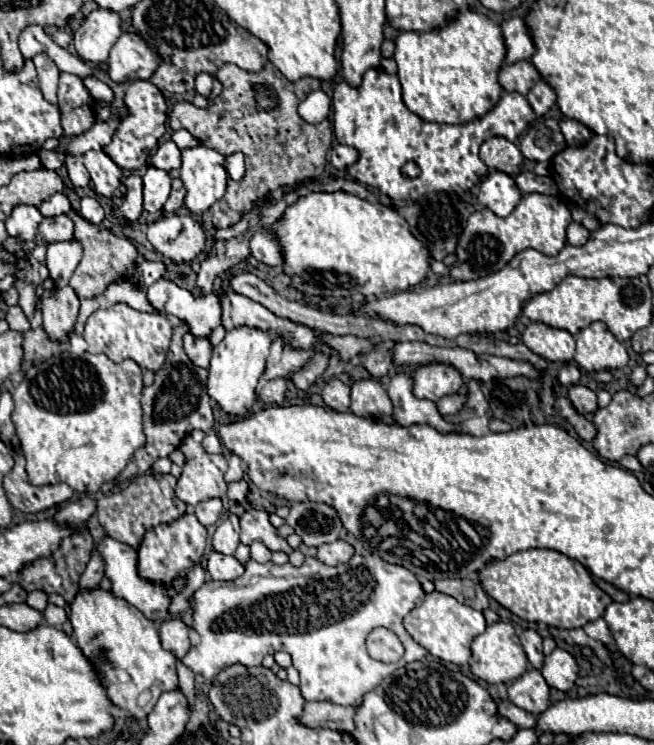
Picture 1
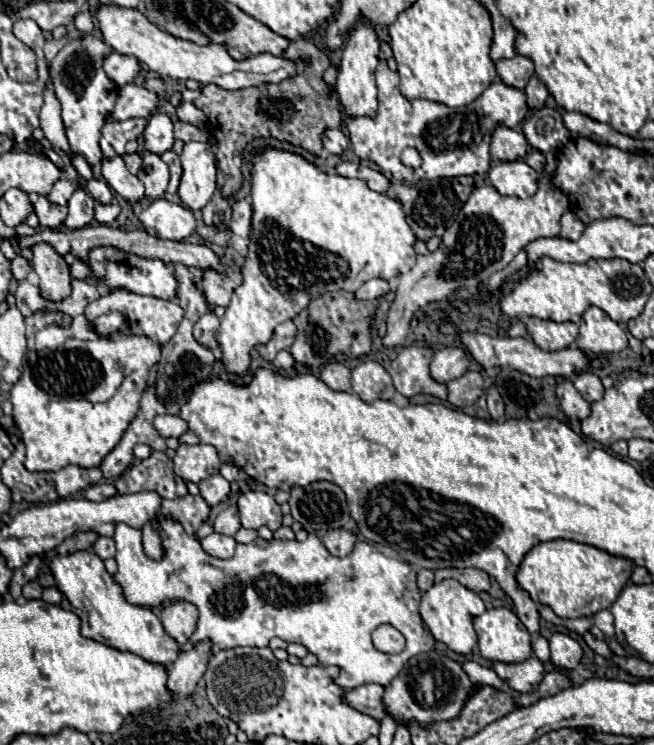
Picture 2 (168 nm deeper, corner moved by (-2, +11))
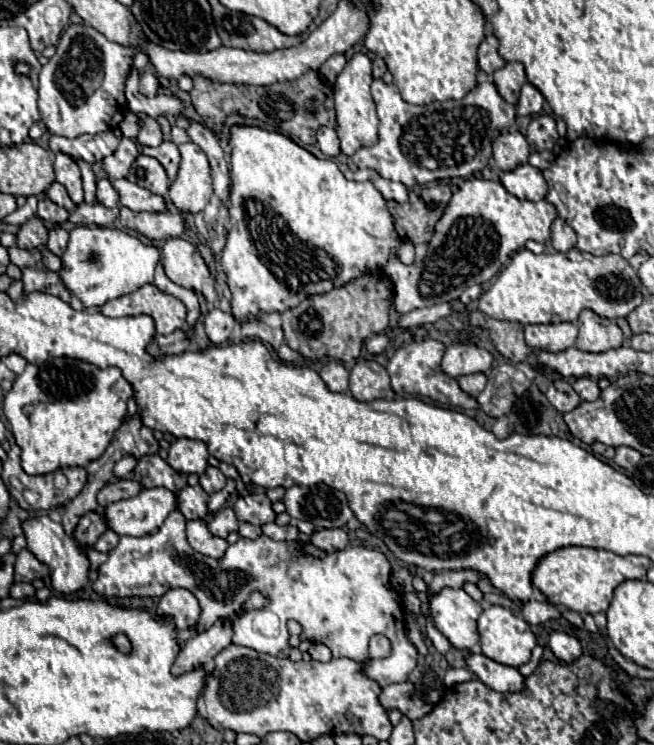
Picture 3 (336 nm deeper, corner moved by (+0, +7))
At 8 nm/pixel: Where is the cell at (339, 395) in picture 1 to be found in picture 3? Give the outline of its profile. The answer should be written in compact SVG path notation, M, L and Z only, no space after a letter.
M328 361L320 369L320 377L324 379L324 383L328 385L330 391L334 391L334 393L346 393L348 391L348 371L344 369L342 363Z

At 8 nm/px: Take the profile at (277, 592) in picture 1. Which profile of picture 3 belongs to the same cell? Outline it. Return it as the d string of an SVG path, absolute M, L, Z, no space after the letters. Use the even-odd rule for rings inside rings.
M172 511L164 525L154 535L144 537L120 537L120 543L108 553L106 563L98 567L98 579L92 583L92 589L102 597L160 597L170 587L184 587L190 593L196 595L200 601L202 613L198 619L198 631L206 631L218 617L234 615L234 637L232 643L246 645L254 651L268 653L274 657L287 658L291 647L289 646L290 634L286 629L288 619L296 619L304 631L302 639L324 643L332 649L334 657L348 657L354 661L366 663L366 675L374 681L378 681L382 687L390 683L402 683L408 679L412 669L416 667L418 651L406 637L406 625L404 625L404 613L402 613L402 601L396 589L390 585L390 563L388 559L374 549L366 547L346 547L342 551L330 553L324 559L314 559L302 551L302 545L296 541L272 541L266 535L260 535L258 539L238 539L234 545L230 545L220 559L212 559L206 555L200 555L194 551L186 541L186 519L180 511ZM252 591L262 591L266 597L272 599L272 605L264 607L262 613L274 613L278 617L278 631L270 633L270 623L266 619L258 619L260 611L248 611L244 615L238 615L242 603ZM374 635L388 637L392 651L384 659L368 659L368 641Z

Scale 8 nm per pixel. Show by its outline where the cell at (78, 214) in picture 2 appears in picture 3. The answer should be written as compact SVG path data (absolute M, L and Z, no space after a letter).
M58 153L54 159L54 171L56 171L56 181L68 189L70 199L76 205L82 203L84 201L84 197L82 197L82 175L80 175L78 163L70 155Z

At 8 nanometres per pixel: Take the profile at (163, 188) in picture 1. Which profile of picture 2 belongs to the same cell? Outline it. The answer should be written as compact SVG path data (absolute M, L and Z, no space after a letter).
M144 153L142 167L138 171L138 179L146 187L146 197L160 199L166 193L168 179L170 179L168 165L156 153Z

